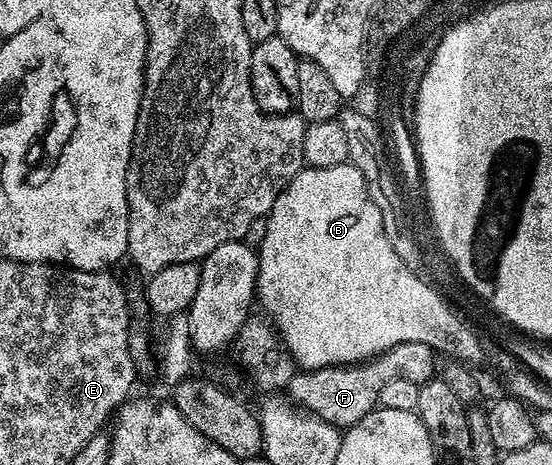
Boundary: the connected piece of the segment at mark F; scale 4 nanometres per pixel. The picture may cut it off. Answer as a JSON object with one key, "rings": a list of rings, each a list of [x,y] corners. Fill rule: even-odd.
{"rings":[[[403,342],[371,357],[370,360],[362,360],[360,364],[336,364],[326,368],[298,371],[287,385],[287,396],[292,403],[323,418],[323,422],[331,422],[336,428],[344,430],[378,407],[379,390],[383,390],[386,382],[403,378],[420,386],[434,379],[439,368],[439,360],[437,362],[436,359],[438,360],[438,357],[431,345],[423,342]]]}

